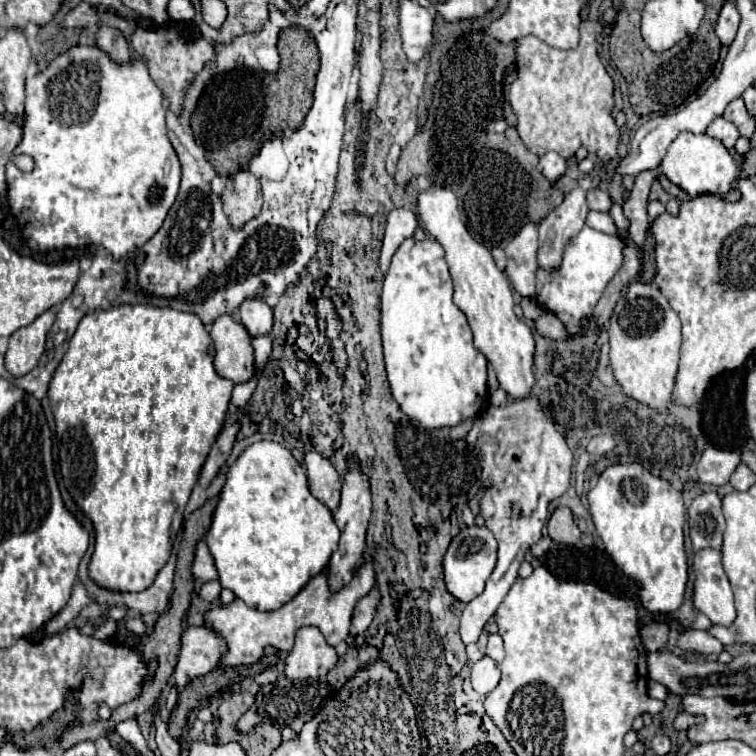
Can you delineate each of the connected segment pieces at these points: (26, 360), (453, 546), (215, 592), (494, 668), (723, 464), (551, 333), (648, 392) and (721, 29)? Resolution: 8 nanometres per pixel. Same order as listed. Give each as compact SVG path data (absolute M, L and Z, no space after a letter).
M48 309L34 323L18 329L10 337L10 347L4 355L4 363L12 375L22 377L38 365L46 347L46 337L54 325L54 319L56 309Z
M466 527L452 539L446 555L444 555L444 569L446 569L446 589L454 595L460 603L470 603L484 591L488 577L496 567L496 539L492 531L486 527Z
M208 581L208 583L204 583L202 589L200 589L200 595L202 595L204 599L208 599L208 601L216 601L218 595L220 595L220 583L218 583L218 581Z
M484 655L480 661L472 665L472 687L478 693L488 695L498 685L498 681L500 681L500 665L488 655Z
M708 447L698 463L698 481L708 485L726 485L730 475L738 469L742 457L738 451Z
M544 311L535 321L536 332L552 340L564 340L570 337L563 323L550 311Z
M630 283L626 295L616 303L610 317L610 363L614 377L628 397L666 413L674 377L678 371L680 319L666 303L666 297L654 283Z
M726 1L716 25L716 35L720 37L720 41L724 45L730 45L734 41L734 35L738 31L738 23L740 23L740 15L738 15L738 7L734 1Z

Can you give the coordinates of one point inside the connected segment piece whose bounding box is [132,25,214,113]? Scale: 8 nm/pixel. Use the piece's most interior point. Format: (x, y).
(173, 62)

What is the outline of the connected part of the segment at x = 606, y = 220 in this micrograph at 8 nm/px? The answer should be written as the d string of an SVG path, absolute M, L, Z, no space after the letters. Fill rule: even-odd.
M590 211L588 219L586 219L586 225L592 227L592 229L596 229L596 231L602 231L606 235L618 235L618 227L616 227L614 219L608 213Z

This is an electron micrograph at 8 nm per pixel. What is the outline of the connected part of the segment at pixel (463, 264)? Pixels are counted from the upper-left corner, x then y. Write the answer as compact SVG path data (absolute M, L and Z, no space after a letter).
M430 185L418 193L418 219L424 231L434 237L444 253L454 281L454 303L466 313L470 329L474 333L474 345L492 363L500 387L514 399L524 399L532 385L532 359L534 359L534 335L528 325L524 325L514 315L514 297L510 291L510 281L504 271L498 271L490 251L476 243L468 233L462 213L458 209L458 197L450 187Z

